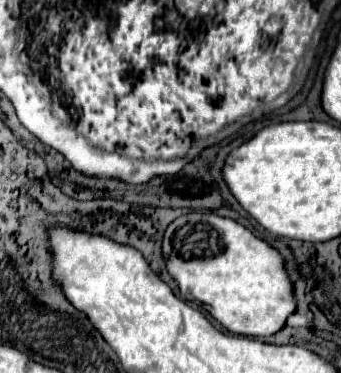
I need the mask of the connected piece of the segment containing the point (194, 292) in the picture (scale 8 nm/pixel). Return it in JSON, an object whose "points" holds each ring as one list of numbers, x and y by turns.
{"points":[[189,213,175,219,165,231,163,255,167,259,169,275,179,285,181,297,201,305,235,335,251,335,251,337,275,335,285,327,287,319,297,309,295,287,287,275,283,255,233,219,219,217,215,213]]}

